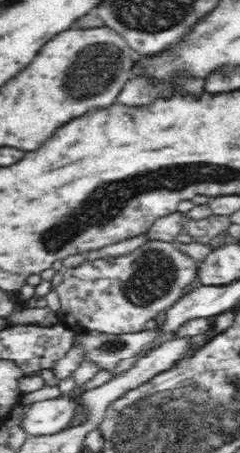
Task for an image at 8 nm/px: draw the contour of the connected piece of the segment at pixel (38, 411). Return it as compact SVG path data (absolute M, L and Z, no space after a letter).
M73 397L42 400L26 408L21 426L28 436L57 434L71 426L80 410L79 401Z

